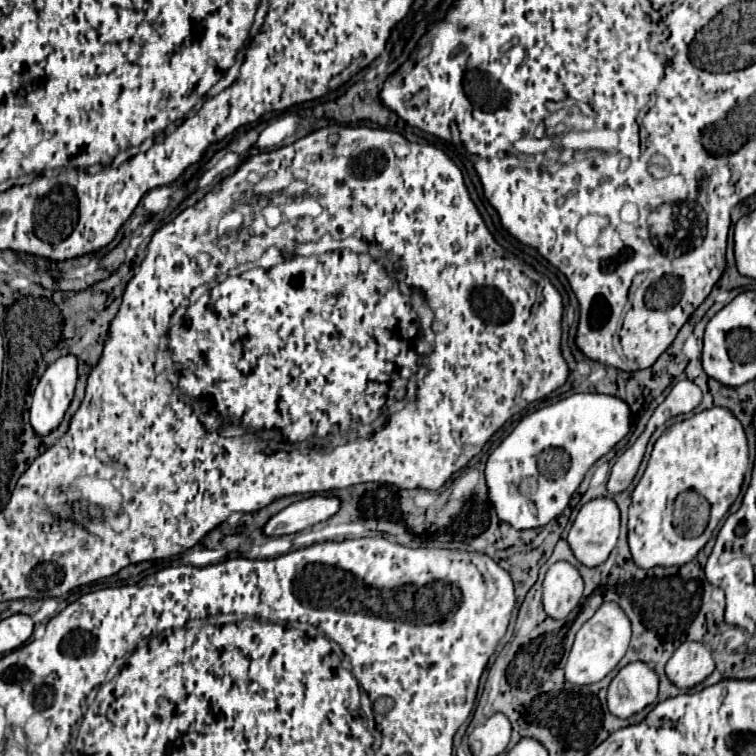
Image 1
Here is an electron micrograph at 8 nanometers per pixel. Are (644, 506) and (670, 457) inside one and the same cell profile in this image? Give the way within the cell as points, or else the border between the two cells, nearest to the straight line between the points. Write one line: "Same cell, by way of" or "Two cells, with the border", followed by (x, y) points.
Same cell, by way of (660, 470)

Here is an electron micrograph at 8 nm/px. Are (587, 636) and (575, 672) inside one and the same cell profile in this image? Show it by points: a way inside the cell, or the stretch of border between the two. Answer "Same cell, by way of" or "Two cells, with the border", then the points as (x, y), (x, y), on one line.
Same cell, by way of (586, 655)

